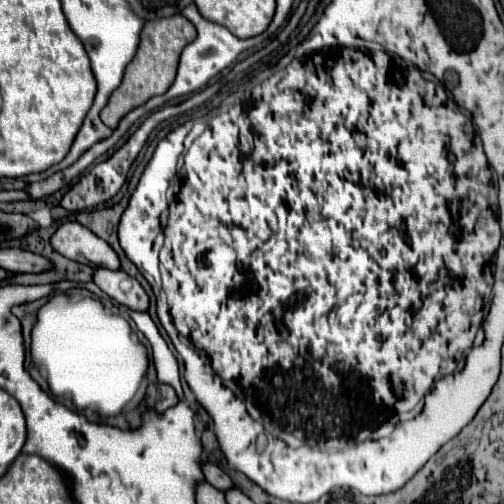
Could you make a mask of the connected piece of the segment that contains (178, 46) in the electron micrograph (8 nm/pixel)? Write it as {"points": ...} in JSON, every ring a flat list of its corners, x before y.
{"points":[[172,15,172,17,166,17,166,19,148,21,142,27,138,55,134,55,134,59,128,63,120,87,112,91,106,107,100,111,102,123,106,123,110,129,114,129,118,125,120,117,124,117,130,109,134,109,136,105,142,105,144,101,148,101,154,95,162,95,174,81,180,51,190,41,194,41,194,37,196,37,194,25,188,19,184,19,182,15]]}

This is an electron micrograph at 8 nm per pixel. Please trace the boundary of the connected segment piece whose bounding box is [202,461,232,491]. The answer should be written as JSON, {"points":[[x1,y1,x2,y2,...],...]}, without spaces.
{"points":[[206,461,206,463,202,465,202,473,204,473,206,481,208,481,210,485,214,485,216,489,220,489,220,491,226,491,226,489,232,487,230,477,228,477,218,465,214,465,214,463,208,463,208,461]]}

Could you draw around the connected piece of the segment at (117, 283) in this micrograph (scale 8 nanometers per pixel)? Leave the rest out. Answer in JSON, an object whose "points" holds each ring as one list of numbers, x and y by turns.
{"points":[[96,267,94,269,94,283,112,299,116,299,118,303,136,309,136,311,146,311,148,309,148,295,142,289,142,285,130,277,128,273,124,273,122,269,118,271,110,271,110,269,102,269]]}

